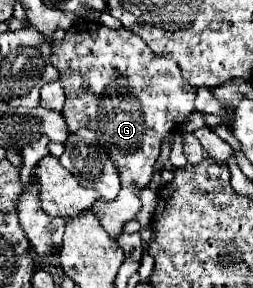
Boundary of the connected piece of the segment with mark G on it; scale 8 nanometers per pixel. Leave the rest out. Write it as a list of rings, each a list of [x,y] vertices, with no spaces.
[[[81,20],[71,30],[67,30],[63,40],[55,40],[51,46],[53,46],[51,62],[59,70],[59,82],[67,96],[61,112],[69,126],[69,132],[75,132],[79,128],[93,130],[99,144],[105,148],[105,152],[109,154],[109,158],[113,160],[115,168],[121,174],[123,188],[117,194],[115,202],[97,200],[91,208],[99,216],[105,230],[113,234],[113,238],[117,238],[121,234],[123,224],[133,220],[135,214],[141,210],[141,200],[137,200],[135,190],[129,186],[137,184],[145,188],[151,182],[153,164],[159,158],[163,140],[171,134],[171,128],[175,130],[177,126],[181,126],[195,110],[197,88],[189,86],[185,78],[181,78],[181,70],[173,60],[153,54],[149,46],[141,38],[137,38],[137,34],[125,28],[111,30],[99,22]]]

